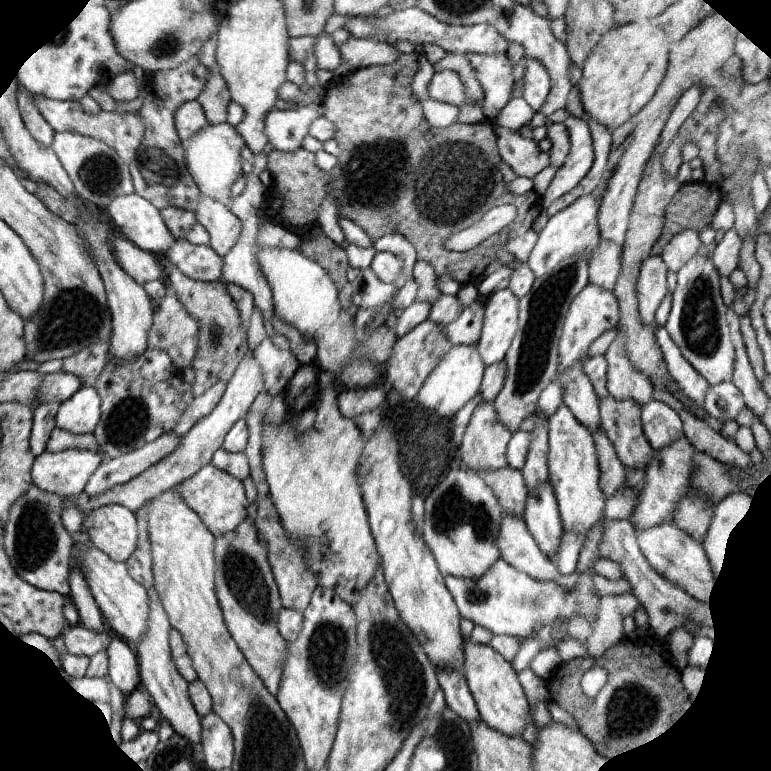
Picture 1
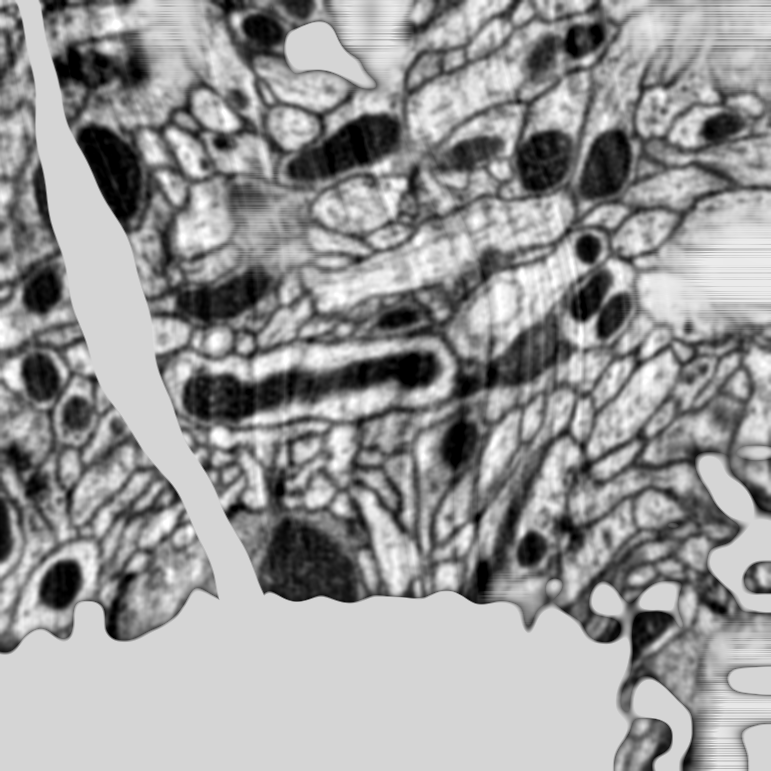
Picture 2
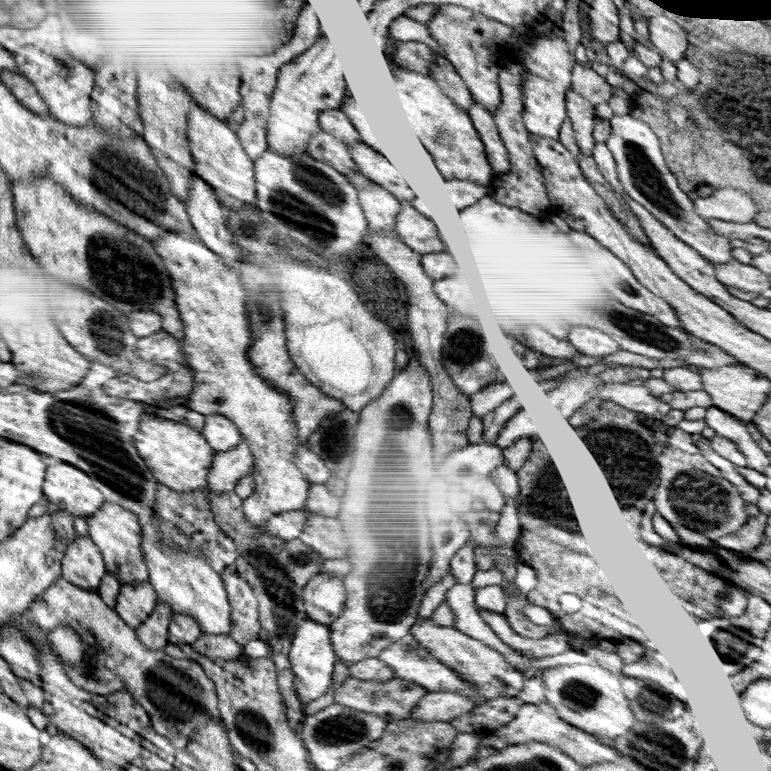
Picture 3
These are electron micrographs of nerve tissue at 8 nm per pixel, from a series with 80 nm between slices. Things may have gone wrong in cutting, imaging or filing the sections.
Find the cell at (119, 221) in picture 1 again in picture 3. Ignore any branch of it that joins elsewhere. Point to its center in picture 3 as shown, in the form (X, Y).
(309, 656)

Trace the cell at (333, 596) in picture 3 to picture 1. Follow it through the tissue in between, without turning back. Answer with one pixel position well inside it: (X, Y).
(201, 264)

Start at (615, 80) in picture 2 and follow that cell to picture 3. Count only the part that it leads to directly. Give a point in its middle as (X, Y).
(128, 182)

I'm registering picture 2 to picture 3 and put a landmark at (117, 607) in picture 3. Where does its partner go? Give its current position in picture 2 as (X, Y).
(175, 126)

